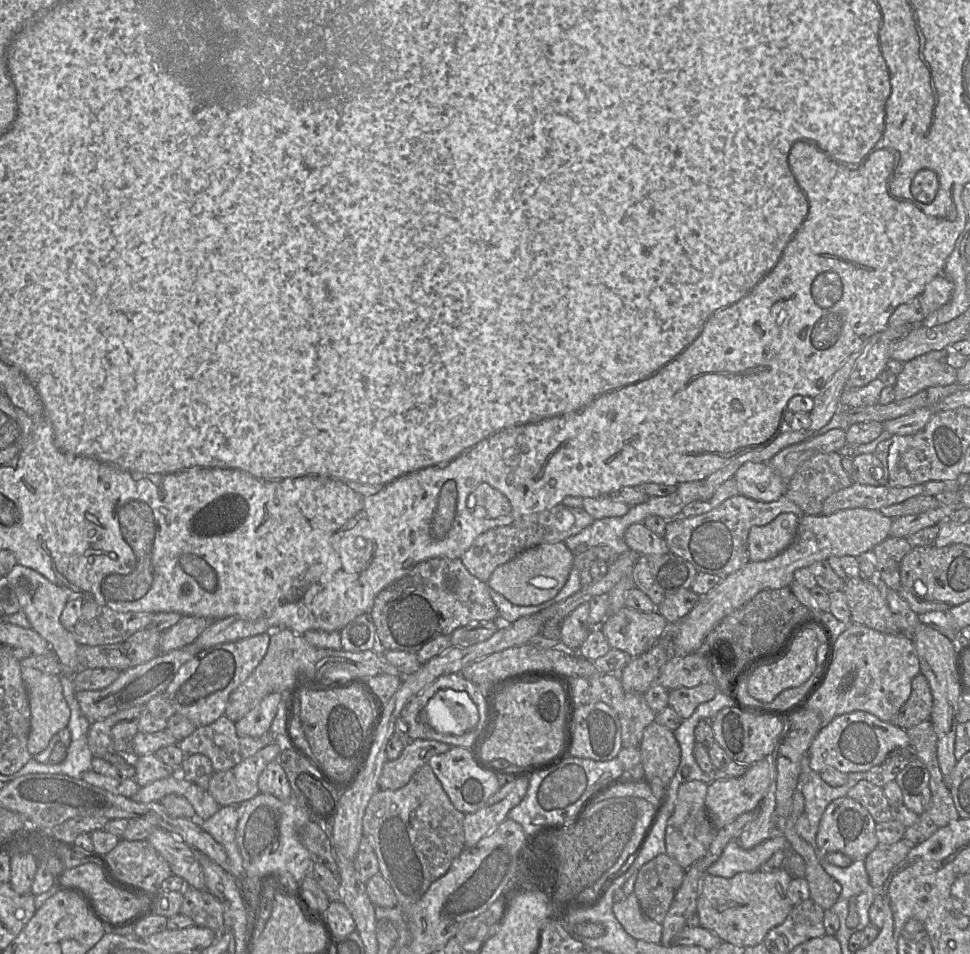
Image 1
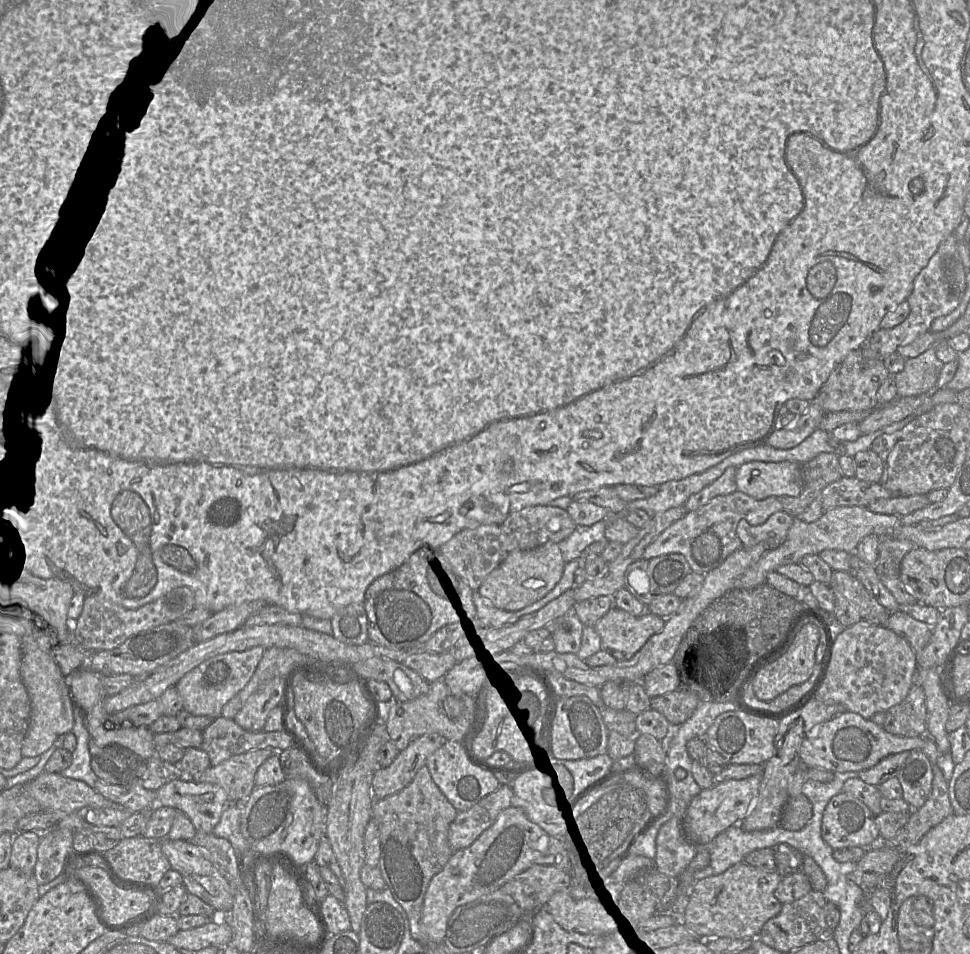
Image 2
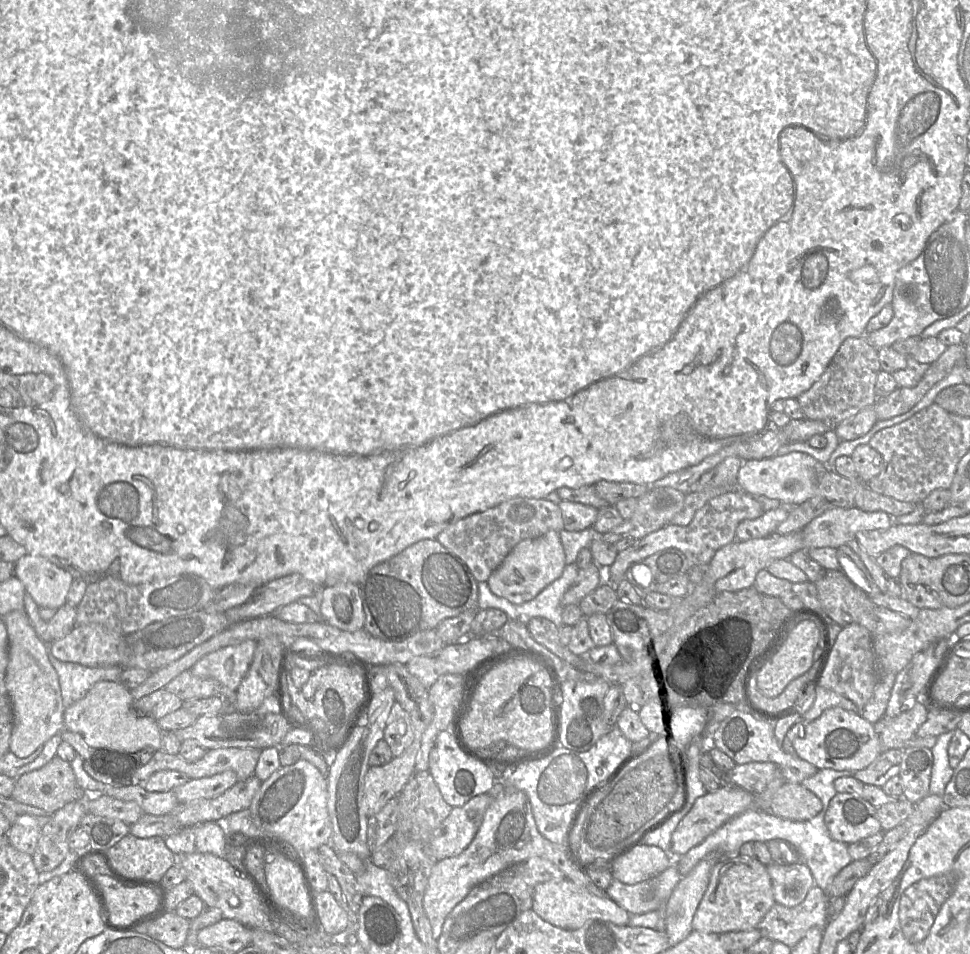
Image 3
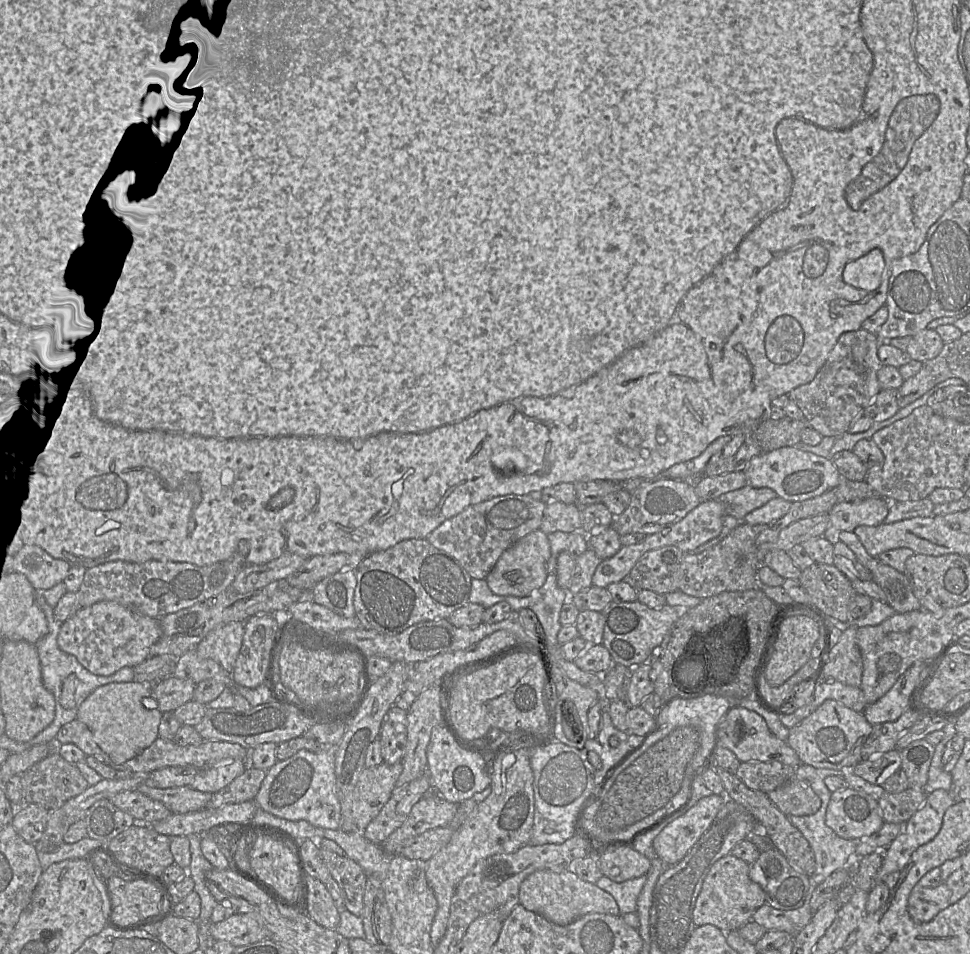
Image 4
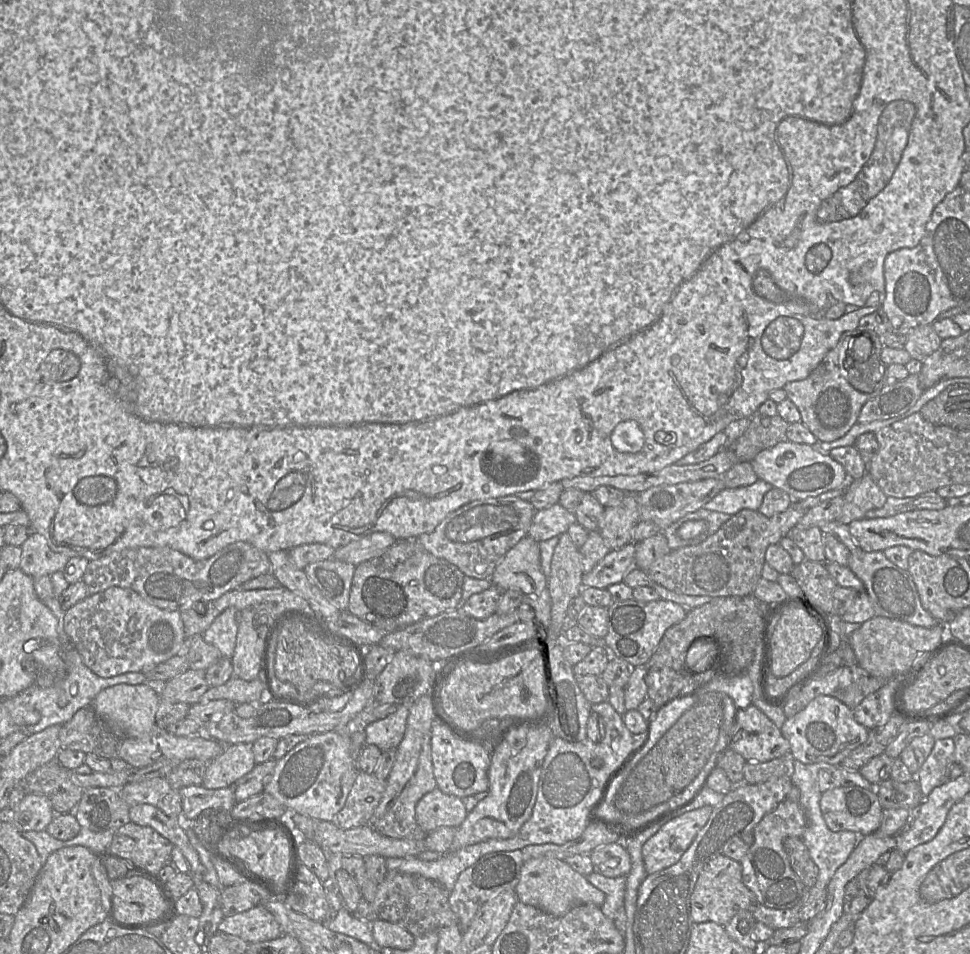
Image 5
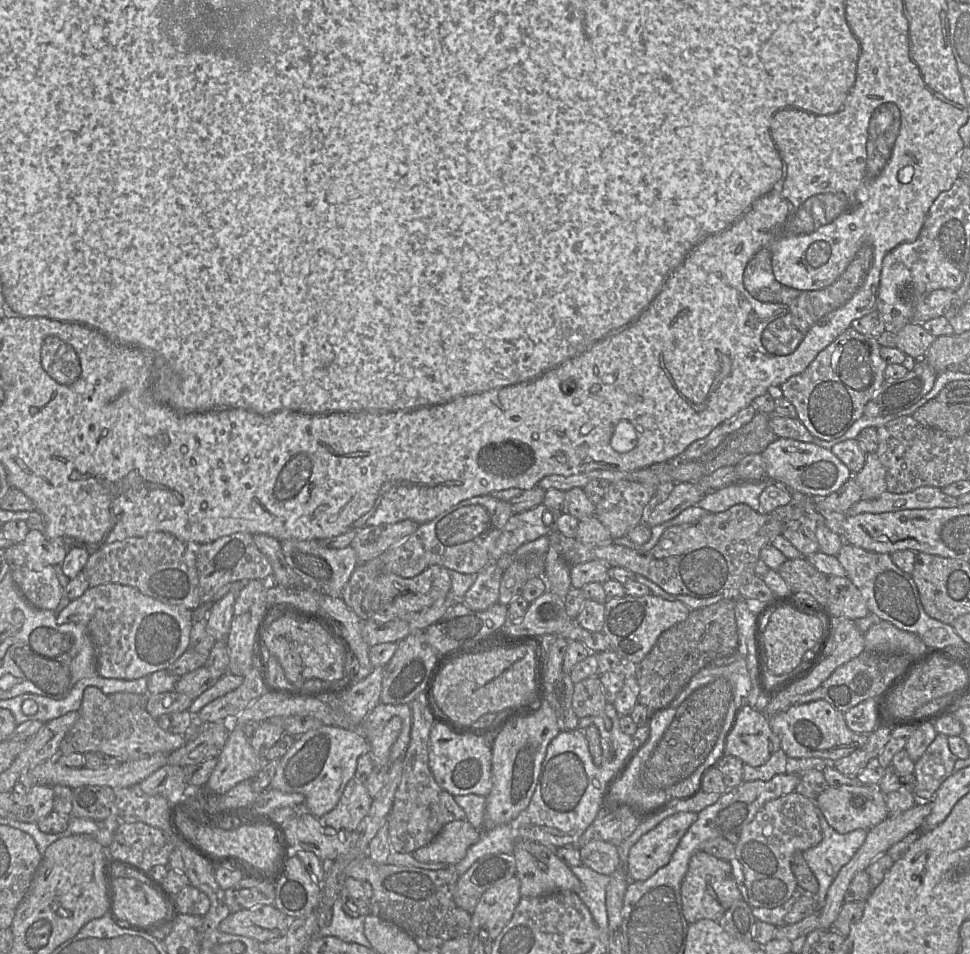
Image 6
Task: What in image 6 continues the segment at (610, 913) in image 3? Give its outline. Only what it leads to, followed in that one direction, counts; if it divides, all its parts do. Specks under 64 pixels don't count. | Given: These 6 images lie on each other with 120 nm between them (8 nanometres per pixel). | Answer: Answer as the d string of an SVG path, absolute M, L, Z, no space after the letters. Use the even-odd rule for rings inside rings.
M521 840L515 844L513 856L516 862L515 876L520 880L522 897L543 896L564 890L579 892L580 880L571 868L557 857L554 848L531 840Z

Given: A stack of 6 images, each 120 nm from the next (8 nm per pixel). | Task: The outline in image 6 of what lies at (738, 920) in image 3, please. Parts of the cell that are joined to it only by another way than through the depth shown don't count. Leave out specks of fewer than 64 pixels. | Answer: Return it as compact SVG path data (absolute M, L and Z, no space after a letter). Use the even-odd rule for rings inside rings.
M703 851L696 852L690 858L687 873L681 884L682 909L689 924L702 919L718 921L735 902L741 899L742 895L729 861L718 859Z

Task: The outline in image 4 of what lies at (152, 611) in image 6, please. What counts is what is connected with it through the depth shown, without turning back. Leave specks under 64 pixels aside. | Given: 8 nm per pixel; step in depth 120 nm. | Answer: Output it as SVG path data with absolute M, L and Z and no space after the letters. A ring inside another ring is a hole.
M101 601L89 607L82 607L73 616L62 623L59 635L59 648L73 655L89 672L100 676L109 676L123 667L135 667L145 661L151 647L162 635L160 618L139 614L117 602Z

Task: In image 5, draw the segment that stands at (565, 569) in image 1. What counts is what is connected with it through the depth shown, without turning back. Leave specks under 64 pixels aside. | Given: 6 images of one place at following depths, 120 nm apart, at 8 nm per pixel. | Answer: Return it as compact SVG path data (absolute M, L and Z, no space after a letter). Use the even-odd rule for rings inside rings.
M528 535L514 545L497 563L491 582L502 591L517 590L539 596L547 587L541 570L539 542Z

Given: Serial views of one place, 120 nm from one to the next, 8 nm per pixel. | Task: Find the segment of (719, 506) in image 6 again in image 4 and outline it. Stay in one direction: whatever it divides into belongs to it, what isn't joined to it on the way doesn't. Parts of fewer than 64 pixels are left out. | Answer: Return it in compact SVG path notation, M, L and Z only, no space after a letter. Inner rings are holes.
M746 485L738 490L722 494L718 499L725 504L726 513L743 521L746 515L775 497L777 494L770 488L754 488Z

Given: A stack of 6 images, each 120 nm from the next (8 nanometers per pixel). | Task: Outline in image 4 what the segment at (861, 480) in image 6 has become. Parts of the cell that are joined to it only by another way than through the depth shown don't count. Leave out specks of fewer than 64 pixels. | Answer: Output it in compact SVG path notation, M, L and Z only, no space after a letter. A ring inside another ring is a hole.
M881 496L838 502L829 511L829 525L823 536L834 543L841 531L853 532L858 526L881 525L889 512L890 503Z

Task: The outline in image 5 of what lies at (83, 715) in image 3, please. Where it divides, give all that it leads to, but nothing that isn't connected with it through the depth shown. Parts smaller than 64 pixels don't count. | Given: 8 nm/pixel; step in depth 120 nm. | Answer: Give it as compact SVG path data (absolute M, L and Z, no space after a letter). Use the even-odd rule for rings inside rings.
M146 683L118 684L100 691L90 706L102 723L115 735L136 738L146 734L155 723L159 695Z

